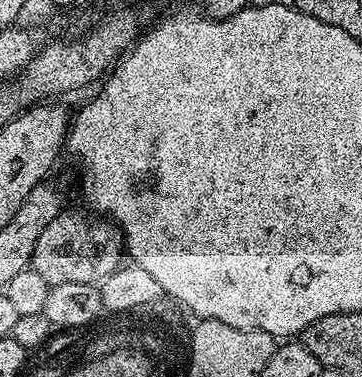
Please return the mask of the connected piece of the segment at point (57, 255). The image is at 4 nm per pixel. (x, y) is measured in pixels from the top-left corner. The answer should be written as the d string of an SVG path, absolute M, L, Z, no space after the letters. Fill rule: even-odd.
M87 210L82 211L60 212L57 218L53 218L53 222L49 222L49 226L45 226L41 238L37 238L37 246L33 246L29 268L41 274L49 285L65 282L82 284L101 282L120 267L124 259L123 233L118 227L102 215L92 214Z

